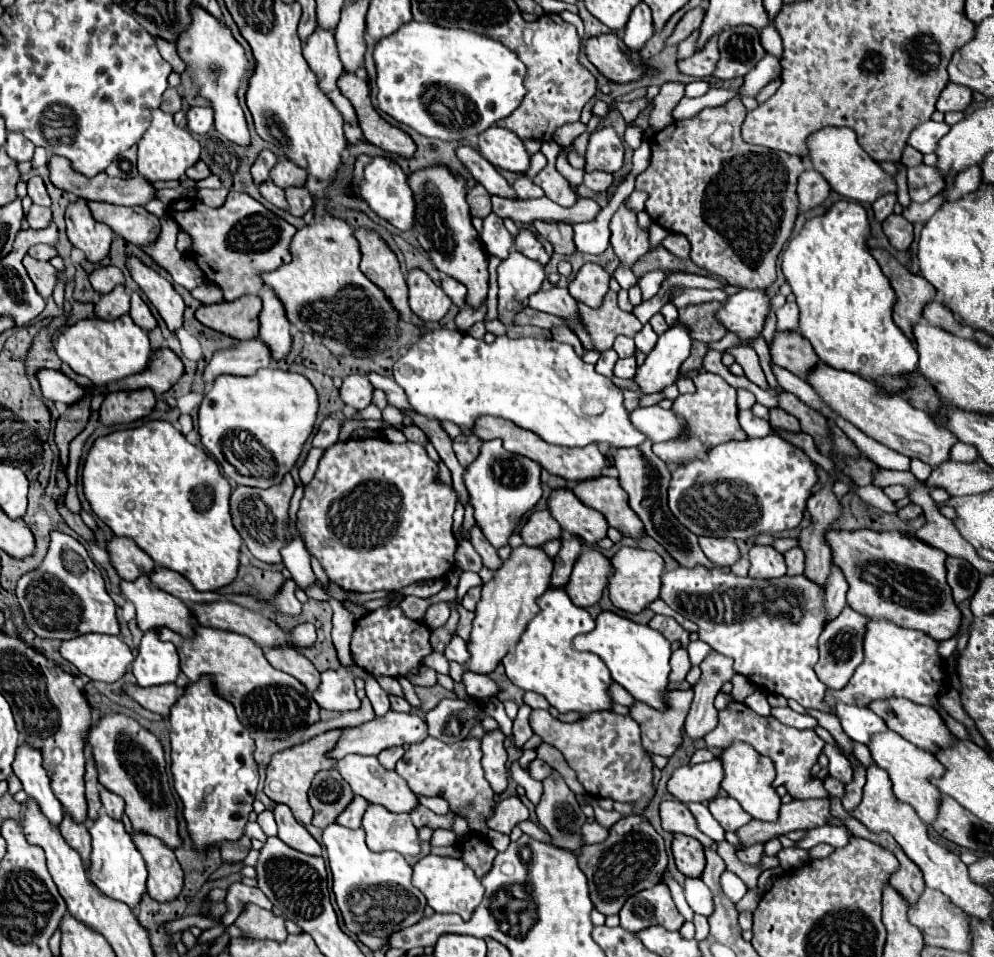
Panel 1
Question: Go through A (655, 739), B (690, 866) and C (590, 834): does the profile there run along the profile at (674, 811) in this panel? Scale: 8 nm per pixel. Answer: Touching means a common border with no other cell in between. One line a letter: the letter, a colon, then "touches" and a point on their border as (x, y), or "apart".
A: apart
B: touches (692, 836)
C: apart

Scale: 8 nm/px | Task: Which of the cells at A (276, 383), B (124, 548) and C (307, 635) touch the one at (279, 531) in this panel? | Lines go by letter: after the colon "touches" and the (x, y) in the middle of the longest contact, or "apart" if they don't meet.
A: touches (262, 488)
B: apart
C: apart

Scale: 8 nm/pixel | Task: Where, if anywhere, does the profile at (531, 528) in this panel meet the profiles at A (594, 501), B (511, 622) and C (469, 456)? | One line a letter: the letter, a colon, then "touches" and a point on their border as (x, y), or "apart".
A: apart
B: touches (531, 546)
C: apart

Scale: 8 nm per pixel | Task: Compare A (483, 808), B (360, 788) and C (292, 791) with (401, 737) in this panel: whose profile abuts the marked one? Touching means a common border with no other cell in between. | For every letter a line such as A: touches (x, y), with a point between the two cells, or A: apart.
A: touches (419, 741)
B: touches (356, 753)
C: touches (333, 747)

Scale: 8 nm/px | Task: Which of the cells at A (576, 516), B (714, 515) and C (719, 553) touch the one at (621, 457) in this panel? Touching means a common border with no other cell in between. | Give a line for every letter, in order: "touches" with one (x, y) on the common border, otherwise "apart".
A: apart
B: touches (672, 513)
C: touches (704, 553)

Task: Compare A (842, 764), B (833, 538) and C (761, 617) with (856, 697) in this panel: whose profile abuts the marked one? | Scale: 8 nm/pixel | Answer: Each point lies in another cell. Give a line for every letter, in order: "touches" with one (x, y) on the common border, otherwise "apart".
A: apart
B: touches (906, 627)
C: touches (826, 702)

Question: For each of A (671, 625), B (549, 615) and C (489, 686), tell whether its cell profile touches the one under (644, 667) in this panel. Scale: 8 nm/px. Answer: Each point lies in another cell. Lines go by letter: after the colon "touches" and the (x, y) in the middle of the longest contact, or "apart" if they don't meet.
A: touches (659, 633)
B: touches (591, 652)
C: apart

